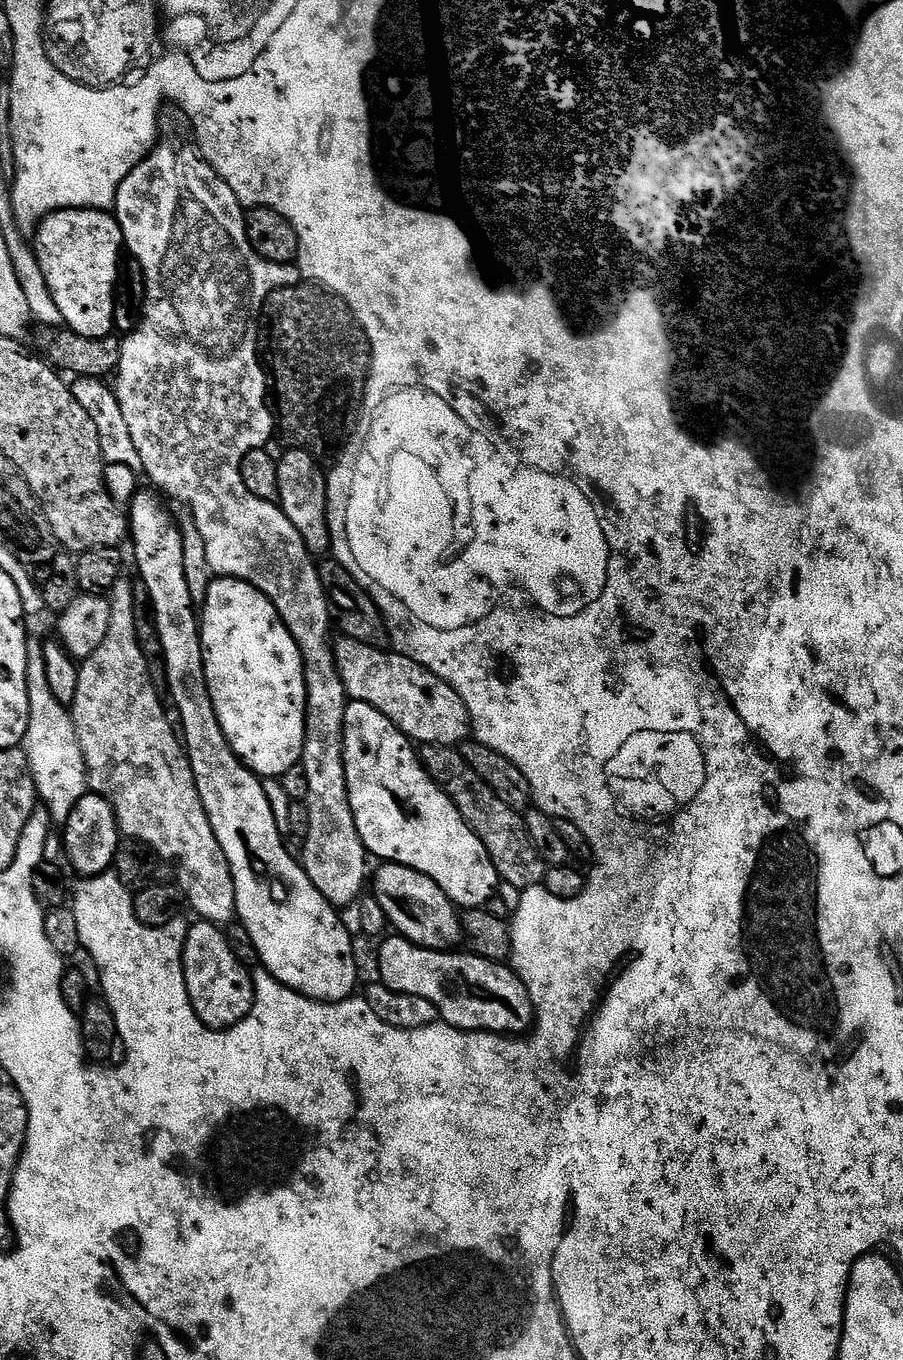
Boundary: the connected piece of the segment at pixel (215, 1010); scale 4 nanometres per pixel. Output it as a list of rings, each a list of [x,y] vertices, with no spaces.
[[[208,920],[193,923],[184,943],[184,977],[190,1002],[196,1016],[208,1028],[232,1028],[250,1014],[256,995],[249,969],[240,965],[230,941],[224,937],[225,929]]]

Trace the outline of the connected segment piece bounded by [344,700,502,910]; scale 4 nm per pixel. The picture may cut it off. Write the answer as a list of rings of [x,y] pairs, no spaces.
[[[354,700],[346,706],[346,714],[344,715],[344,773],[346,774],[346,782],[348,783],[350,810],[354,814],[354,822],[358,826],[360,841],[364,843],[365,849],[371,855],[373,852],[377,856],[377,861],[387,862],[389,864],[401,864],[402,866],[413,868],[422,874],[426,874],[426,878],[433,880],[452,899],[457,909],[483,908],[489,903],[487,900],[491,898],[492,891],[498,886],[501,887],[502,881],[498,870],[494,866],[494,862],[490,862],[490,854],[486,854],[486,846],[482,846],[478,834],[474,834],[474,830],[462,818],[458,806],[454,806],[451,798],[428,776],[424,765],[420,763],[420,757],[417,749],[414,747],[413,741],[409,740],[404,733],[400,732],[398,726],[394,726],[394,722],[390,722],[390,718],[386,718],[378,710],[374,710],[374,706],[370,706],[366,702]]]

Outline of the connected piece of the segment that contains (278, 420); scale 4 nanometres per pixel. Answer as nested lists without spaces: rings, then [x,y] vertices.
[[[297,282],[291,288],[270,293],[264,303],[258,351],[274,397],[274,424],[278,436],[284,439],[283,447],[288,450],[297,448],[317,458],[338,451],[356,428],[372,366],[368,338],[348,305],[335,292],[308,282]]]

